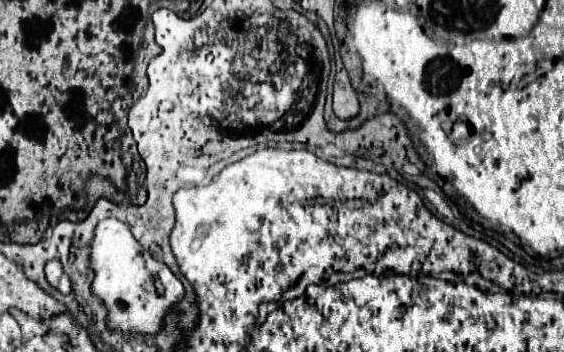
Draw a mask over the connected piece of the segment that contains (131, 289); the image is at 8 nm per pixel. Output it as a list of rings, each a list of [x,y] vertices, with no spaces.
[[[104,219],[98,223],[90,263],[96,271],[92,293],[104,299],[110,311],[108,325],[112,329],[120,329],[124,333],[158,333],[164,311],[172,309],[184,295],[184,287],[176,275],[164,263],[156,261],[152,253],[134,239],[130,227],[118,219]]]

